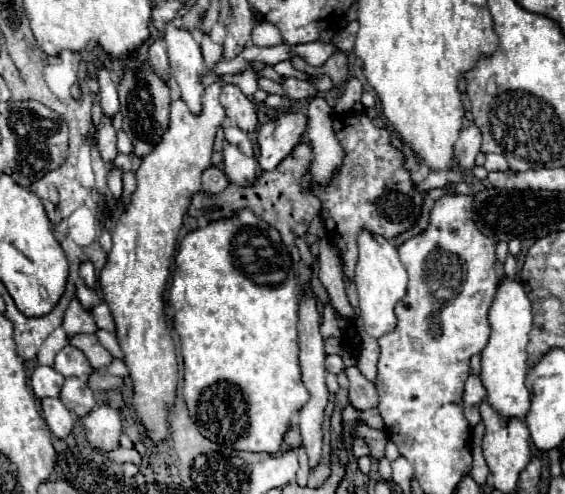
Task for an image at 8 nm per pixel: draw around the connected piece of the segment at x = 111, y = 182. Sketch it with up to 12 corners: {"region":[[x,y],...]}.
{"region":[[108,170],[108,188],[114,198],[122,194],[122,170]]}

